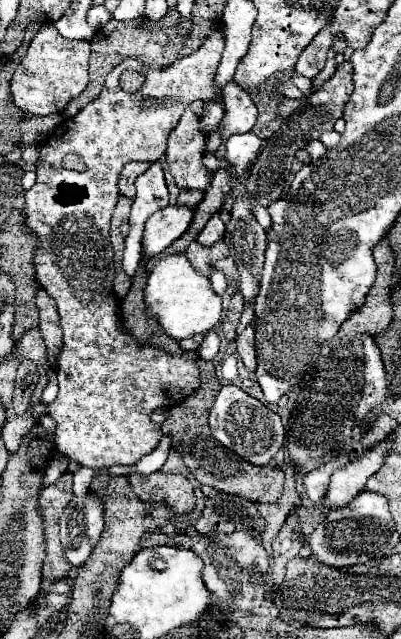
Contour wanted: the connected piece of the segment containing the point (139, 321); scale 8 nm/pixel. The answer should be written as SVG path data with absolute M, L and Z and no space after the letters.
M144 257L132 277L132 287L128 291L128 295L122 299L122 317L124 317L124 327L128 329L130 335L136 337L138 343L144 345L156 345L158 349L166 349L174 355L180 355L182 349L176 341L170 341L170 337L166 337L166 333L162 333L162 329L158 329L158 321L154 321L154 317L150 317L146 313L146 301L144 301L144 287L146 287L146 279L148 279L148 271L146 271L146 261L148 257Z

